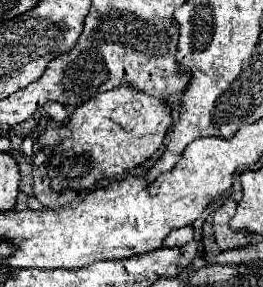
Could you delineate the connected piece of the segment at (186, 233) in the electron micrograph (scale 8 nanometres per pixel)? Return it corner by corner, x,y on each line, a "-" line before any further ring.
181,227
181,229
171,231
165,237
163,247
181,247
181,245
187,245
191,241
193,241
193,227

